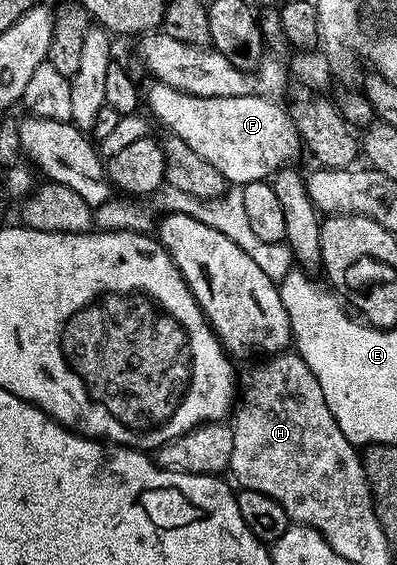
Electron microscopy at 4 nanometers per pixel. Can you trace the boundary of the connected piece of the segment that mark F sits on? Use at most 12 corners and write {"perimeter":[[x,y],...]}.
{"perimeter":[[152,83],[146,105],[225,182],[302,153],[279,100]]}

